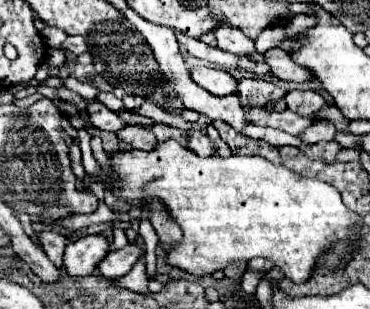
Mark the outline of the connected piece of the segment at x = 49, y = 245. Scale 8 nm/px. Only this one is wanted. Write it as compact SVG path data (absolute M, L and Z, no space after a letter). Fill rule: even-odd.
M34 231L34 235L42 243L42 247L46 249L46 255L50 257L50 261L54 261L54 265L58 269L64 269L62 255L64 255L64 247L66 247L66 237L56 231Z

